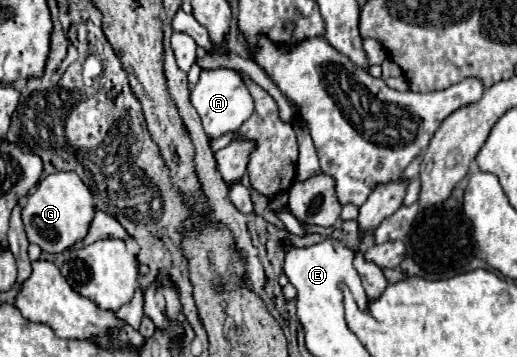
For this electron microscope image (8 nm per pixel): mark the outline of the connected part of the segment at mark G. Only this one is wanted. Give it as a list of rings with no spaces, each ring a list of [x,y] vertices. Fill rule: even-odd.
[[[58,171],[44,177],[38,183],[36,193],[28,197],[28,203],[22,209],[22,221],[28,233],[28,241],[36,243],[42,251],[48,253],[62,253],[72,243],[84,239],[92,215],[94,215],[94,203],[92,197],[88,195],[88,187],[76,173],[70,171]]]

